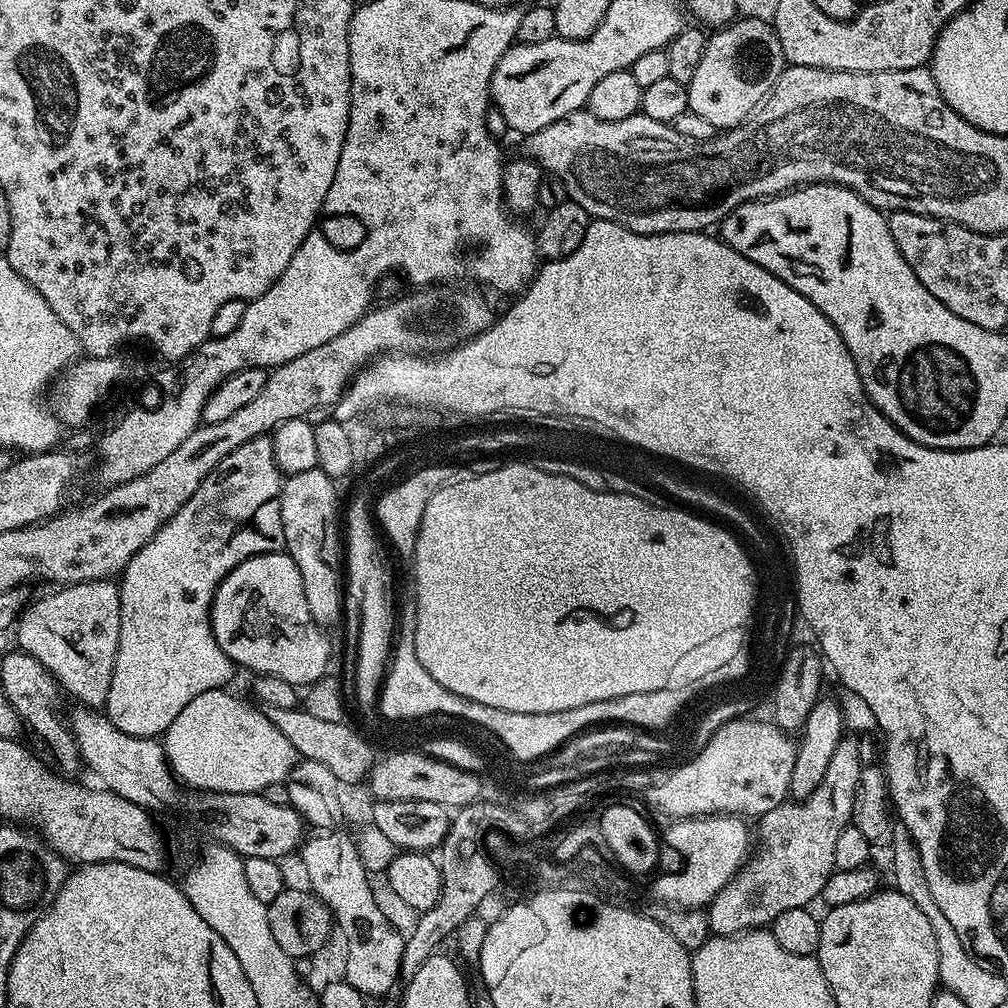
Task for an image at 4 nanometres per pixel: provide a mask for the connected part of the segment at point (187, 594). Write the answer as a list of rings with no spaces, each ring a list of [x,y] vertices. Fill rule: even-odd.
[[[265,434],[238,446],[238,450],[234,450],[234,454],[226,454],[226,458],[222,458],[222,462],[218,462],[216,469],[201,482],[198,490],[194,490],[194,494],[190,494],[188,501],[160,527],[158,534],[154,534],[154,538],[150,538],[150,542],[146,542],[146,546],[142,546],[142,550],[138,550],[138,554],[134,554],[134,558],[124,567],[124,571],[118,580],[120,590],[118,654],[114,658],[114,674],[110,678],[110,694],[106,705],[108,720],[114,722],[114,726],[118,726],[118,730],[122,730],[122,734],[151,736],[153,738],[163,737],[174,722],[174,718],[178,718],[178,714],[182,714],[182,710],[186,710],[186,706],[190,706],[190,702],[194,702],[194,698],[198,698],[198,694],[206,694],[215,688],[227,689],[228,683],[235,678],[236,672],[238,673],[238,665],[224,653],[222,646],[218,646],[218,642],[214,638],[212,600],[216,597],[220,583],[242,562],[246,562],[252,556],[257,556],[263,552],[285,551],[282,502],[280,501],[284,481],[285,477],[276,464],[271,435]]]

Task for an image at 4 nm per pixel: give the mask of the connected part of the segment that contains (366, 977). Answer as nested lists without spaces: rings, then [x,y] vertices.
[[[345,830],[309,837],[298,857],[308,880],[307,887],[330,909],[333,921],[346,940],[344,979],[365,997],[382,996],[399,983],[405,935],[394,928],[370,888],[362,856]]]

